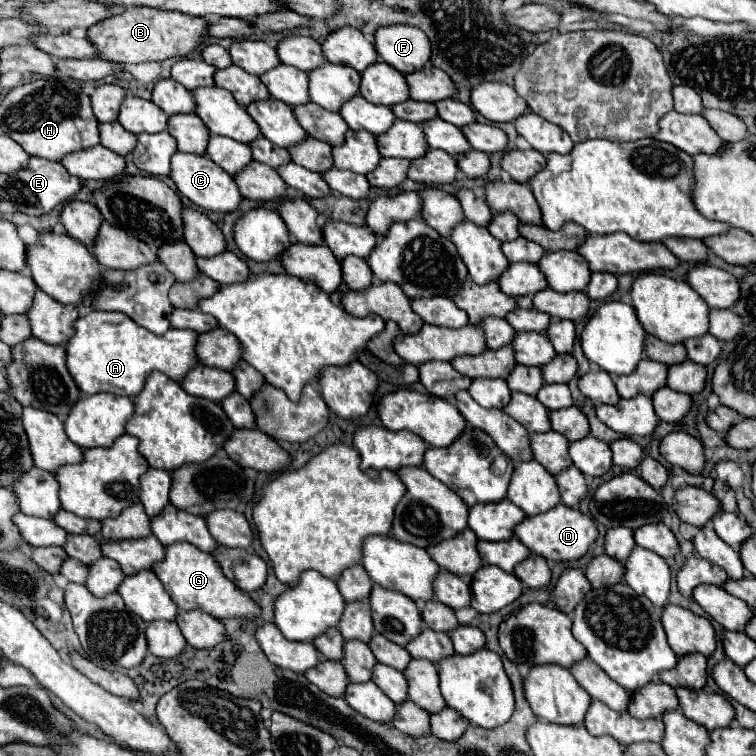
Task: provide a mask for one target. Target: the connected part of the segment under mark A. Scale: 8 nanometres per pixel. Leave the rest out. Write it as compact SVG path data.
M100 310L80 316L72 326L74 334L66 342L66 368L82 394L112 392L134 398L134 394L144 388L144 380L150 372L158 370L178 382L198 362L194 352L198 334L194 330L170 328L164 336L158 336L134 324L134 320L122 312Z

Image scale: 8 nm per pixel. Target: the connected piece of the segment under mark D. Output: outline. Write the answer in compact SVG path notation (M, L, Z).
M558 504L554 508L550 508L548 512L536 514L536 516L526 516L516 528L514 528L514 536L534 554L556 562L568 562L568 560L578 560L580 556L584 556L588 552L588 548L594 544L594 540L598 538L598 530L596 524L592 522L590 516L582 514L576 508L570 508L566 504Z

